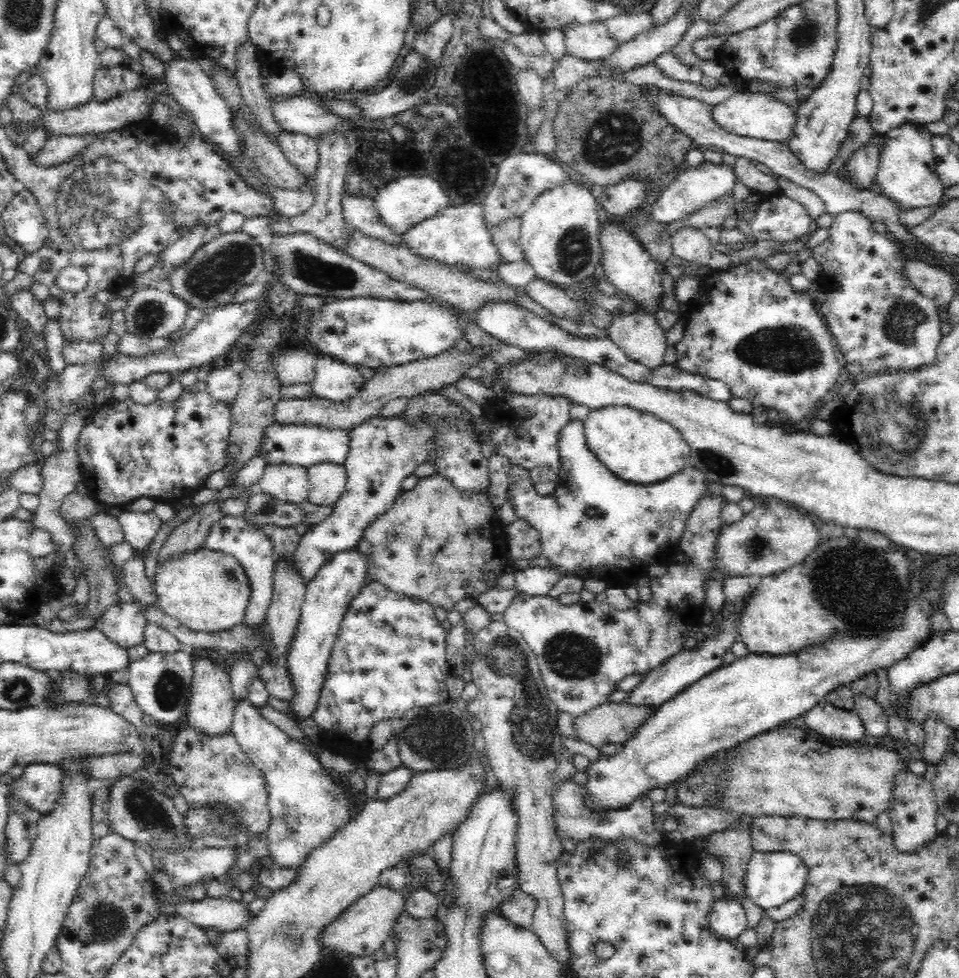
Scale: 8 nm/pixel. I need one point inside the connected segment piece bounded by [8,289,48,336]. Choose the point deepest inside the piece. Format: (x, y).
(22, 302)

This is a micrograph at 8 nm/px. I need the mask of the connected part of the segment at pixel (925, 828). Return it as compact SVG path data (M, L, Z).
M904 772L898 776L894 796L894 808L888 812L892 823L893 844L897 852L911 854L922 846L932 843L940 832L936 829L937 804L933 793L933 786L922 775L913 772Z

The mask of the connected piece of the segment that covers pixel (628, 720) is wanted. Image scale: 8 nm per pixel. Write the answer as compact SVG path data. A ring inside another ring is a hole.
M606 702L574 717L574 738L594 748L608 743L619 747L653 710L654 707L634 708L627 704Z

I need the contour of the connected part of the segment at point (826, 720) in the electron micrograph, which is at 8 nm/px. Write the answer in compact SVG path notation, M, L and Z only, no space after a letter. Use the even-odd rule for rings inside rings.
M825 698L804 714L805 724L818 734L838 740L860 740L866 736L866 727L862 724L856 710L840 709Z

